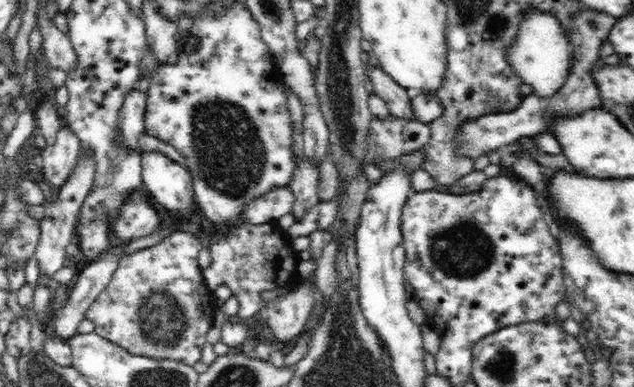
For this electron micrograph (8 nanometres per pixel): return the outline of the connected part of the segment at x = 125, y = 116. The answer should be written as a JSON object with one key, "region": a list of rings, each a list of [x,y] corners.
{"region":[[[133,88],[125,95],[123,107],[119,115],[119,130],[121,131],[121,143],[125,143],[130,150],[140,150],[138,138],[144,134],[144,113],[146,113],[147,96]]]}

